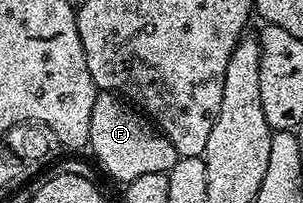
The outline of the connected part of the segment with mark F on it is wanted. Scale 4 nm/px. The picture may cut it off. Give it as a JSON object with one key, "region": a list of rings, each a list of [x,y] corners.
{"region":[[[114,93],[96,94],[93,118],[89,121],[89,137],[89,151],[95,154],[96,161],[113,178],[120,179],[120,184],[123,185],[131,183],[137,177],[145,177],[145,173],[171,171],[175,162],[181,158],[158,127]]]}

